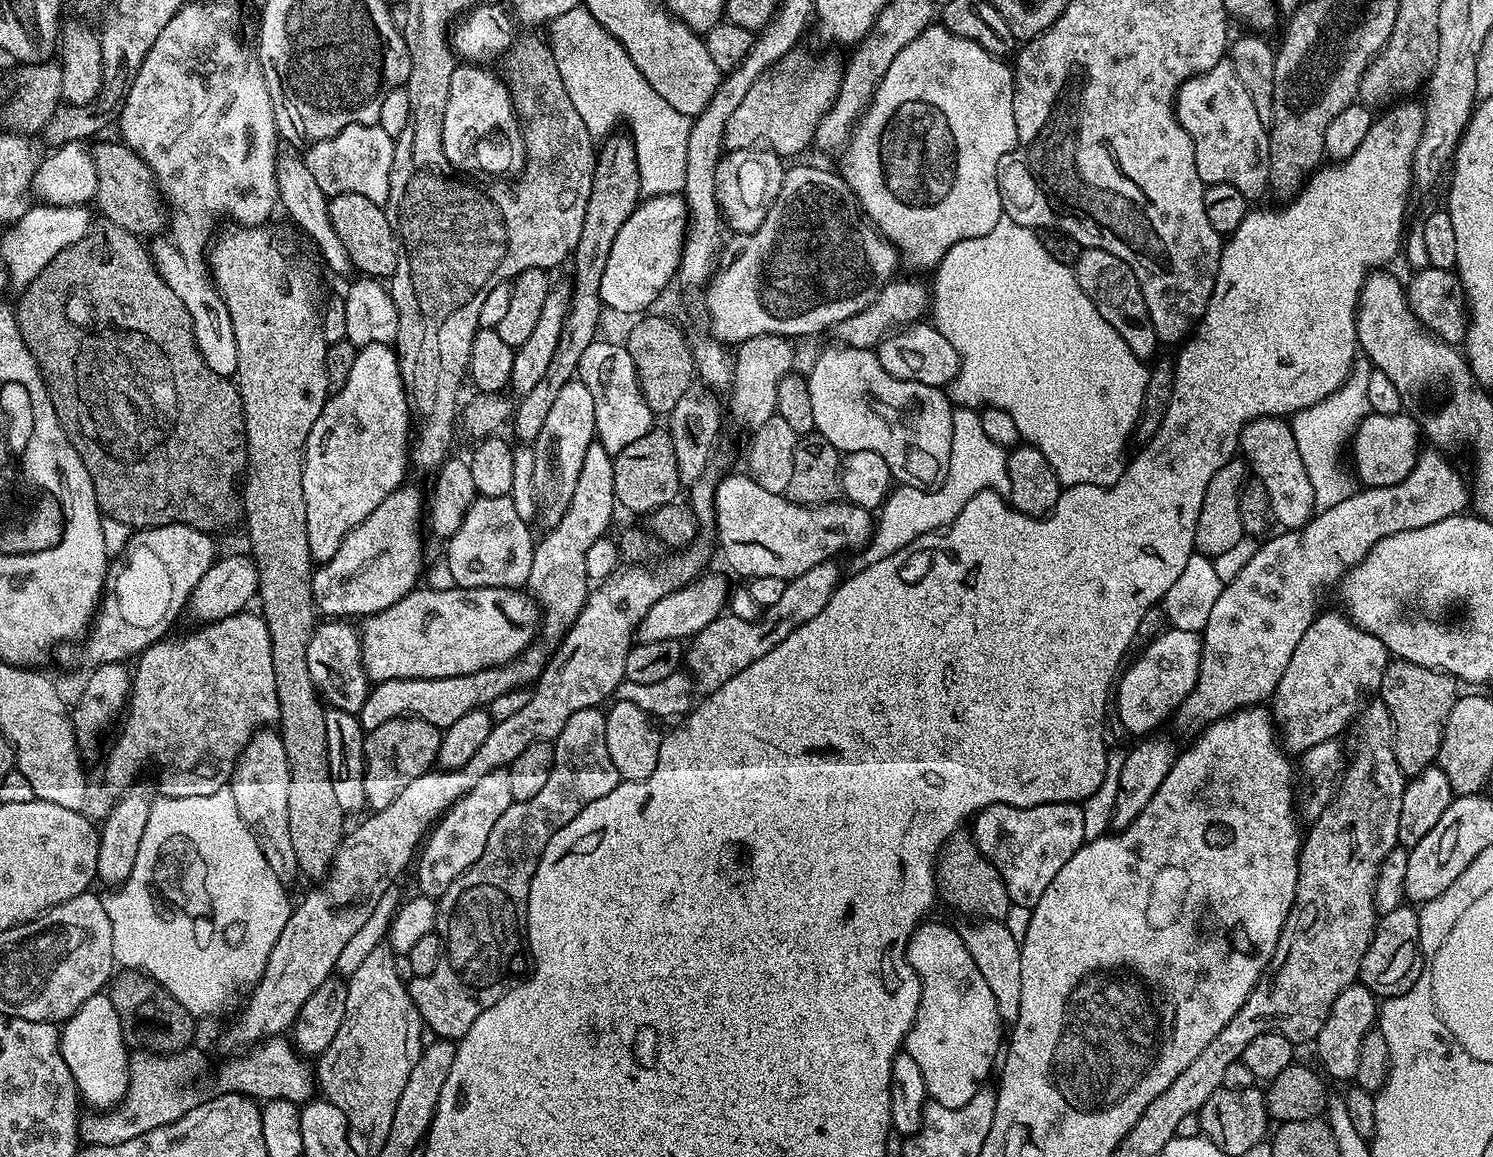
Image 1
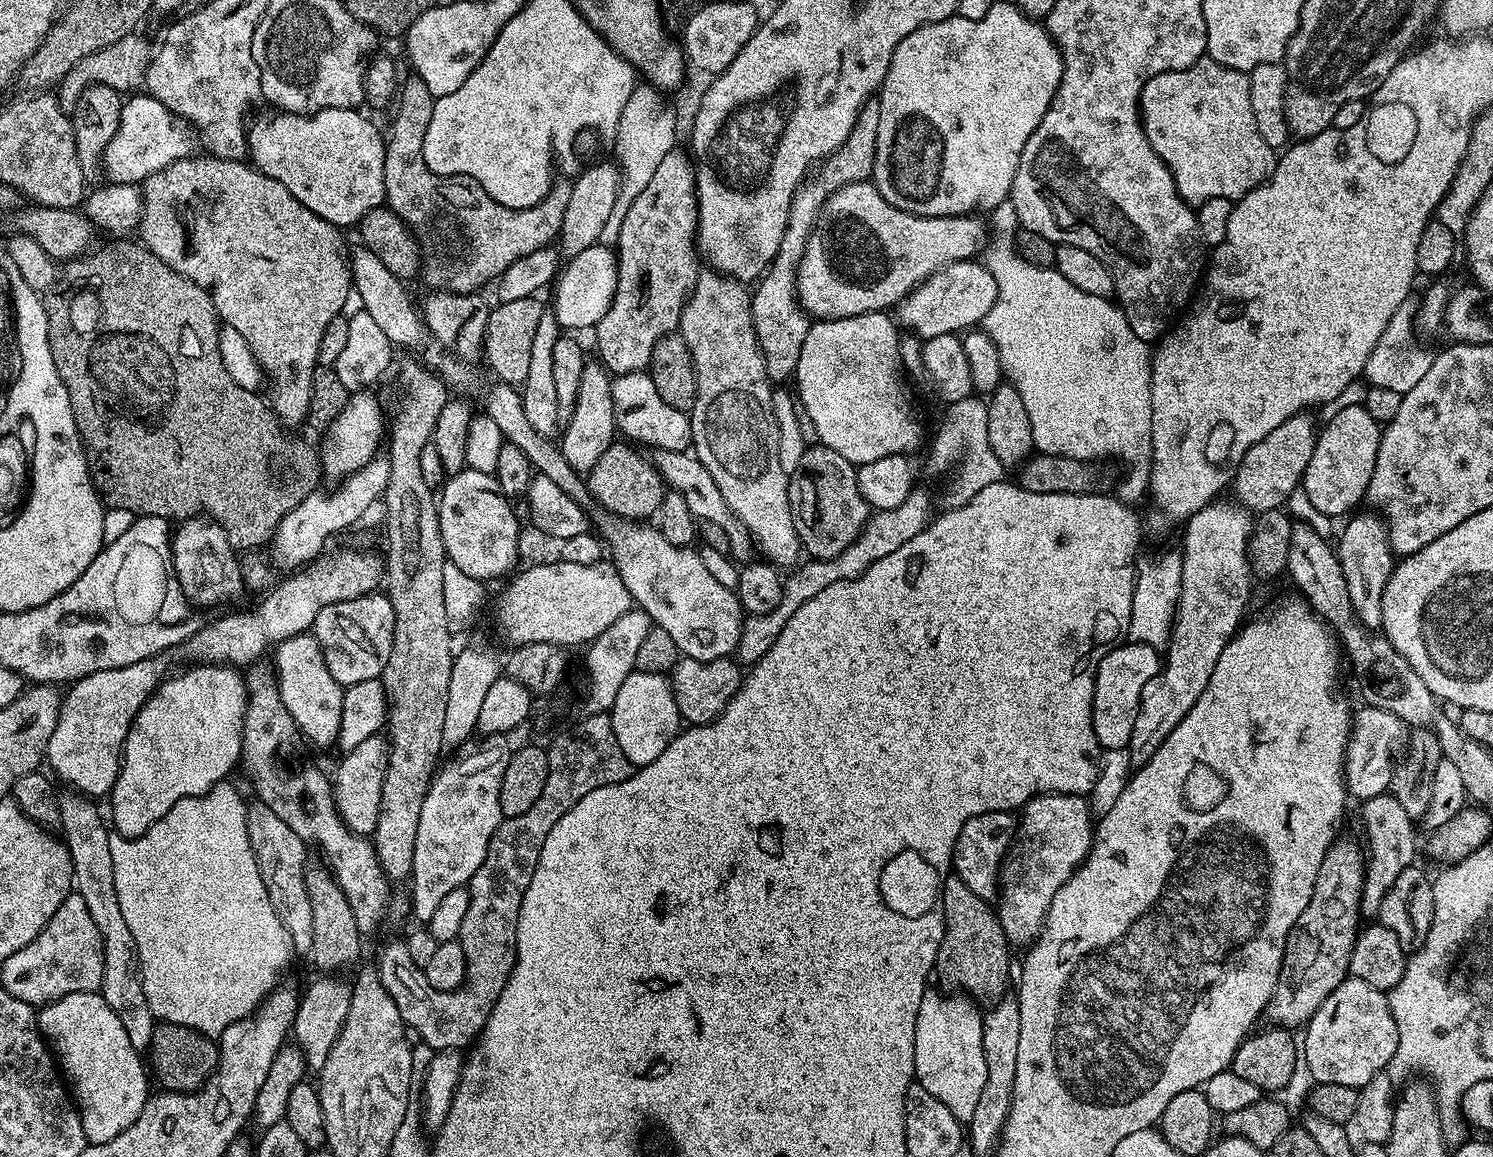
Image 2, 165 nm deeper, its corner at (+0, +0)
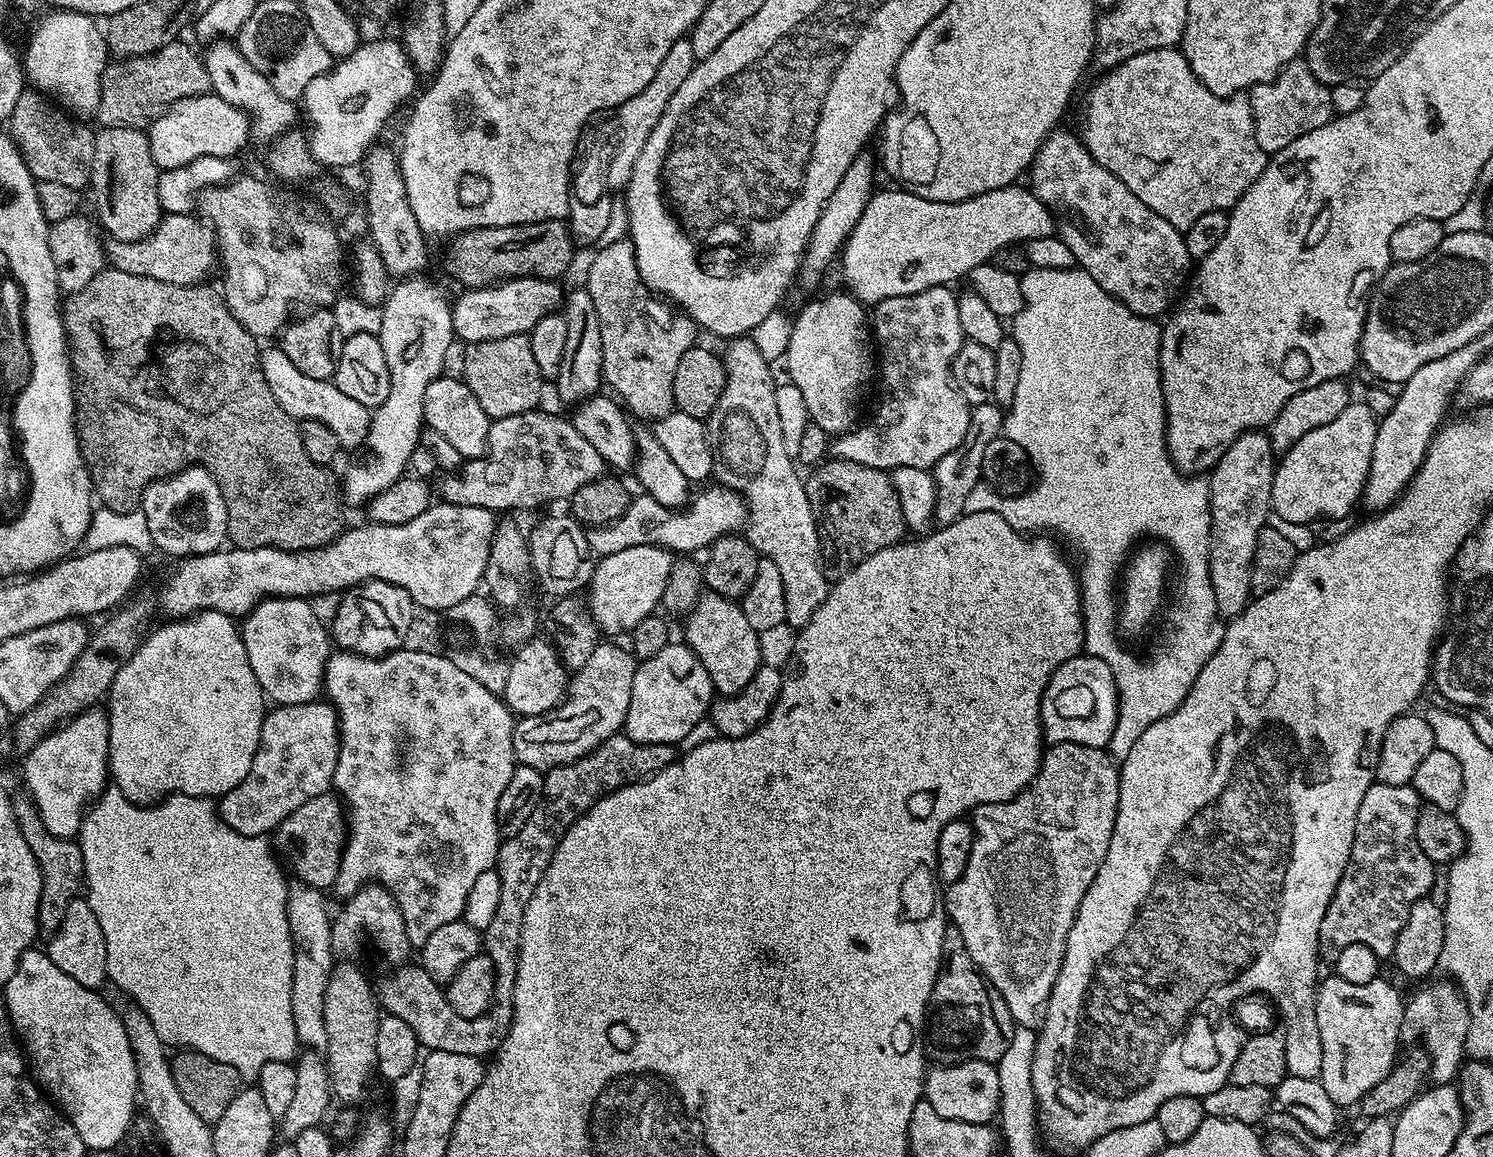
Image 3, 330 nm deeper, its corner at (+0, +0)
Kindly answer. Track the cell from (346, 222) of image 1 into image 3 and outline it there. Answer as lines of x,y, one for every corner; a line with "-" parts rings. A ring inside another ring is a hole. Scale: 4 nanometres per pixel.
543,220
518,226
475,228
461,232
451,241
444,264
448,272
464,284
465,289
485,288
497,278
536,276
539,280
556,280
572,264
574,241
564,220

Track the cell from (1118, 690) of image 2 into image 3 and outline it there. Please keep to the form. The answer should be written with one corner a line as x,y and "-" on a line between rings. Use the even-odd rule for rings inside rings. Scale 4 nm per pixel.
1081,654
1062,662
1052,671
1040,699
1040,731
1049,745
1074,742
1107,749
1116,729
1116,683
1102,658

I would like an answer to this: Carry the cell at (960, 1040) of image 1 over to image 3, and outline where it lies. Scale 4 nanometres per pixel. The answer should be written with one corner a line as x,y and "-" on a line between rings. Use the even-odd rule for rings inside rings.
967,1060
961,1064
929,1067
924,1078
922,1096
930,1102
930,1106
934,1106
934,1111
942,1118
954,1118
954,1122
991,1125
1000,1110
996,1066
981,1060

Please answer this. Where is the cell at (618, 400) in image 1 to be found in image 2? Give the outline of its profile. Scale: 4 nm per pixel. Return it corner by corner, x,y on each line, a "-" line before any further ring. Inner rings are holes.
621,372
612,376
612,401
616,426
637,445
649,444
652,450
687,452
692,448
692,422
689,413
666,406
665,400
654,387
651,375
643,372

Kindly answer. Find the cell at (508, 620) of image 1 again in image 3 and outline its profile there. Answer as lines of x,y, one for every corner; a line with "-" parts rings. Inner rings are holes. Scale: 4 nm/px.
657,544
630,546
630,550
618,550
618,554
599,557
592,578
586,585
586,593
588,592
586,607
597,629
604,634
607,632
628,634
634,626
638,626
638,622
642,622
642,618
653,615
661,607
660,599
666,590
666,582
670,578
673,563
673,553
669,549
659,548

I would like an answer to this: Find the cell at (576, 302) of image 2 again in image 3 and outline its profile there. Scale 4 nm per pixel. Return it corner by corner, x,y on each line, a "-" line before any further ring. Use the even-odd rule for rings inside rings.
514,276
501,279
499,282
487,284
485,288
469,288
461,291
457,300
451,301
452,305
452,330
457,337
464,339
465,345
477,344
483,340
494,338
508,338
527,334
532,327
544,316
551,316
561,307
562,291
556,280
539,280
536,276

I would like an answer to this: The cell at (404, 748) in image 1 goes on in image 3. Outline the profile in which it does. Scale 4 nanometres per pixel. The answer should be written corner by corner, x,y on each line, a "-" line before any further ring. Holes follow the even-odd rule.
325,794
310,798
310,802
302,802
294,814
287,816
276,827
274,840
277,845
293,844
296,847
292,852
292,868
303,883
309,888
331,889
338,878
340,854
346,843
346,816
341,801
335,795

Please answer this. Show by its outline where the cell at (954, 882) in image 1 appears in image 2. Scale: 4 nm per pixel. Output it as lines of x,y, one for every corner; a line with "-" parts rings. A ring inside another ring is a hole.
950,874
942,890
942,910
944,933
934,965
935,975
940,975
939,987
952,994
963,994
976,1002
999,1001
1009,991
1007,988
1010,945
1004,937
993,905
974,894
974,890
970,890
959,876

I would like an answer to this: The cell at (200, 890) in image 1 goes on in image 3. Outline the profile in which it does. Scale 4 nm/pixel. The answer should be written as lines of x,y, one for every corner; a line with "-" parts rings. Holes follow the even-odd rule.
114,786
105,787
95,803
87,809
78,833
78,843
82,850
82,858
84,859
83,887
86,889
86,899
90,910
94,910
94,918
98,918
98,926
102,926
102,938
106,942
108,980
111,981
111,983
116,983
117,986
132,999
129,1001
131,1001
135,1007
140,1008
146,1014
146,1018
150,1018
150,1023
154,1025
154,1030
158,1030
158,1038
162,1038
162,1042
165,1046
171,1046
176,1050
191,1049
193,1052
206,1054
218,1062
226,1062
230,1066
234,1066
234,1070
238,1070
238,1074
241,1078
248,1078
248,1076
252,1076
252,1078
259,1077
262,1066
266,1066
266,1062
292,1062
295,1061
298,1056
298,1051
296,1052
296,1048
298,1049
298,1041
296,1039
296,1031
294,1030
294,1014
290,1010
292,983
294,982
294,950
292,949
290,922
286,918
286,902
288,901
290,884
289,881
284,881
284,874
280,870
280,864
276,861
275,854
272,853
273,845
270,843
270,840
270,845
268,845
268,840
269,837
267,835
243,836
235,832
230,826
226,826
226,822
220,819
217,805
207,796
177,796
173,794
161,799
159,802
153,803
151,806
141,806
139,804
131,804

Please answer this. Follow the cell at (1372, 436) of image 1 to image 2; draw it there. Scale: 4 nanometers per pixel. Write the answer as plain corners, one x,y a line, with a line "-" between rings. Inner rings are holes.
1363,404
1339,411
1319,429
1314,454
1310,454
1310,466
1306,466
1302,481
1302,492
1308,495
1314,511
1321,512
1324,516
1340,516
1343,512
1351,513
1357,507
1355,504
1365,499
1368,483
1374,474
1374,462
1378,458
1381,431
1381,425
1370,418

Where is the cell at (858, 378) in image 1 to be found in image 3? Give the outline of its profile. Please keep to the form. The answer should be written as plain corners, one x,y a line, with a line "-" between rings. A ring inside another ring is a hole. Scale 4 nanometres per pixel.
844,290
820,296
810,301
808,308
812,316
804,312
800,320
792,320
792,344
812,345
801,352
796,346
789,347
786,353
787,379
802,390
809,421
822,426
822,430
829,434
839,434
847,431
857,419
856,403
860,400
860,391
874,376
874,337
870,331
870,316
865,305

